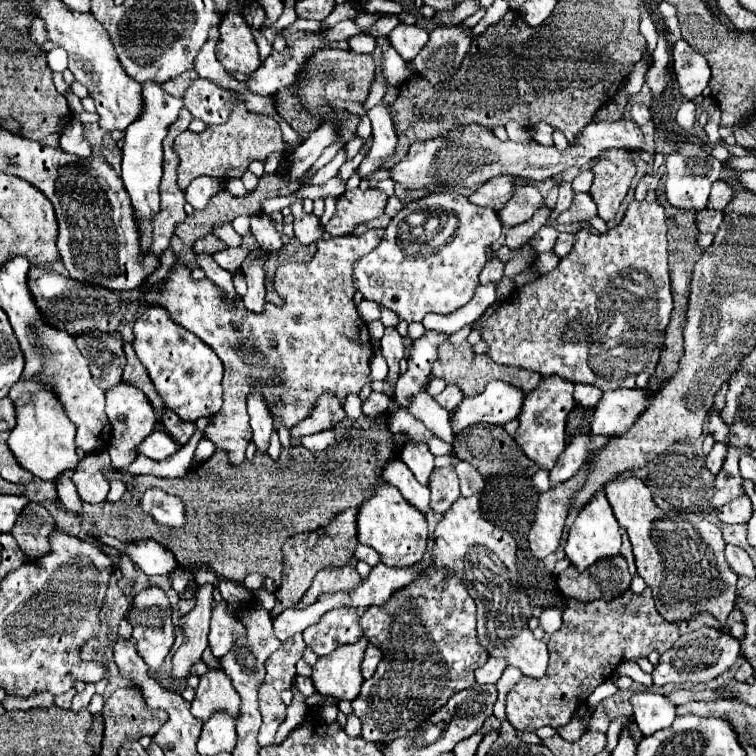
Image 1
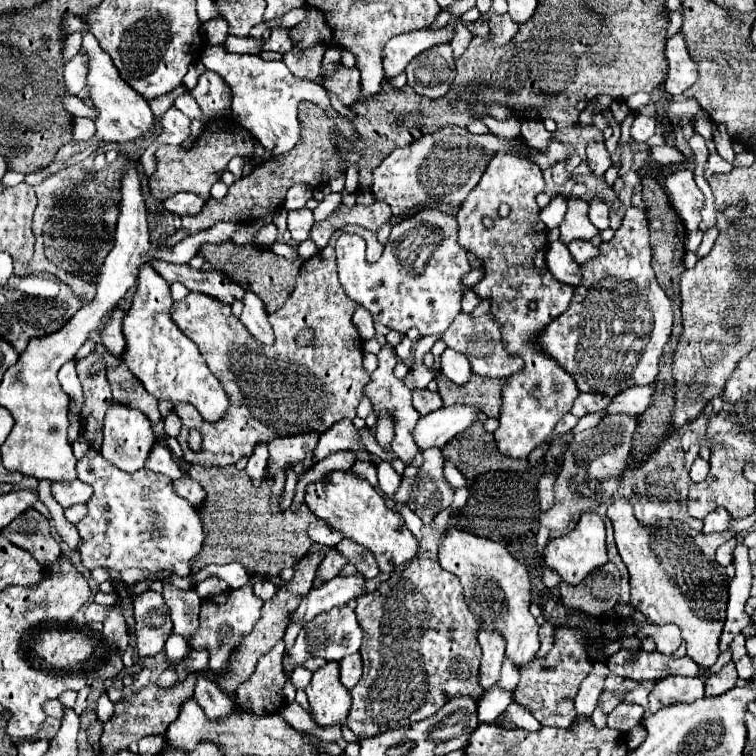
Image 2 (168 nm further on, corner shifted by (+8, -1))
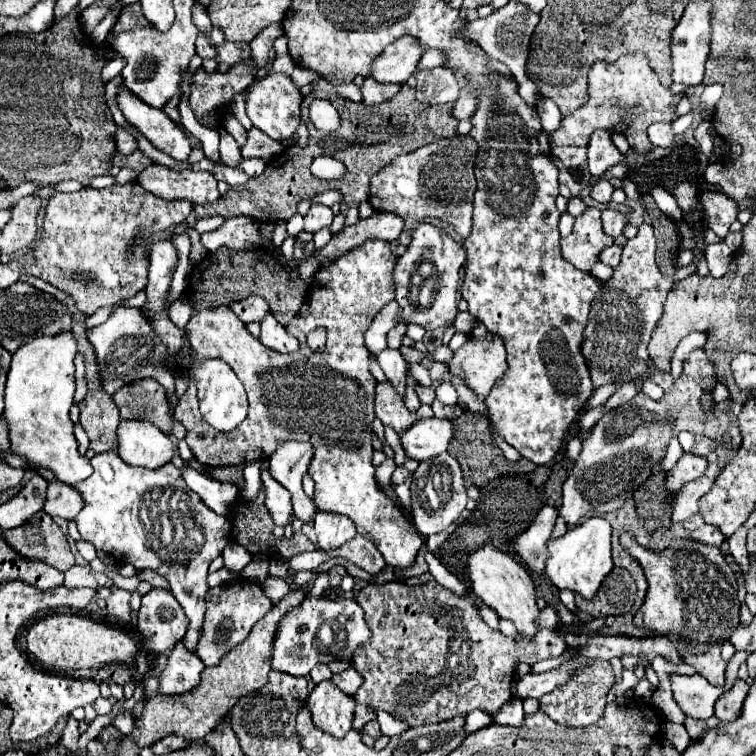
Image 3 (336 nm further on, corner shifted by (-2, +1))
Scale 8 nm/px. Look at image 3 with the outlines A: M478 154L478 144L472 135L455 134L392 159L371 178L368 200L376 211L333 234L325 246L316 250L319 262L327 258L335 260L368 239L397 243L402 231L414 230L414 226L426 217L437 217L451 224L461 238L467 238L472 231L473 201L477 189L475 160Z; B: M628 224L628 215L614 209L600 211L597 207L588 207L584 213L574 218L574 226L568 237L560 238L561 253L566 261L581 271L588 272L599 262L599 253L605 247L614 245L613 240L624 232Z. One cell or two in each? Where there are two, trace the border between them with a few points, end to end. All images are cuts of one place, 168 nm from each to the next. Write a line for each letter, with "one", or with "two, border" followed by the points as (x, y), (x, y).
A: two, border (376, 210), (395, 212), (403, 220), (404, 230)
B: two, border (602, 212), (600, 214), (601, 227), (613, 238)

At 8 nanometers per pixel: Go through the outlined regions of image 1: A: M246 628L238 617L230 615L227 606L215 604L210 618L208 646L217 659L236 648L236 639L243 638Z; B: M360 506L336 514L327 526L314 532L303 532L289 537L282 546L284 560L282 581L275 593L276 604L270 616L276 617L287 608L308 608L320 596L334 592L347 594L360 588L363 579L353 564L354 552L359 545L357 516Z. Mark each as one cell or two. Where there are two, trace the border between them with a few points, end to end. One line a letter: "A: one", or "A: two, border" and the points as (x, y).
A: one
B: two, border (352, 562), (335, 568), (321, 569), (312, 579), (306, 592), (292, 607)

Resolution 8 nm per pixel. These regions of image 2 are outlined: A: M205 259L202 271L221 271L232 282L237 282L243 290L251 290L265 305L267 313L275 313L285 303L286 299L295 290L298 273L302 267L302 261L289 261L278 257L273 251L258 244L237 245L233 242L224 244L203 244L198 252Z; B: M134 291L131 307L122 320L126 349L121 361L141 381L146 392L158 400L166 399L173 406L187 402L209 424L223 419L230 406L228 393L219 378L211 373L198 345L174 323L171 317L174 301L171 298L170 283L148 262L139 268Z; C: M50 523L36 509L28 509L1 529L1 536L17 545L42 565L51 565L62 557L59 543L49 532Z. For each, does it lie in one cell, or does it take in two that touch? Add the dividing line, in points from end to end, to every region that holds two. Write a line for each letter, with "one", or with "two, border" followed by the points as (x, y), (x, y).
A: one
B: one
C: one

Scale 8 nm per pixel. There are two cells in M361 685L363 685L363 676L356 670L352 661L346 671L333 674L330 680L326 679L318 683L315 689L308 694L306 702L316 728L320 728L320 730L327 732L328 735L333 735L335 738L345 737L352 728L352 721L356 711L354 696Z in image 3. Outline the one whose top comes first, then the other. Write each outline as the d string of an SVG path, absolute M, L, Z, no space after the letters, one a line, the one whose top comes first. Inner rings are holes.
M352 661L346 671L342 673L333 674L330 681L339 687L339 690L343 691L343 694L349 696L355 696L355 692L363 685L363 676L356 670L356 667Z
M329 679L318 683L308 694L306 705L316 728L328 735L341 739L352 728L356 711L354 696L343 694Z

